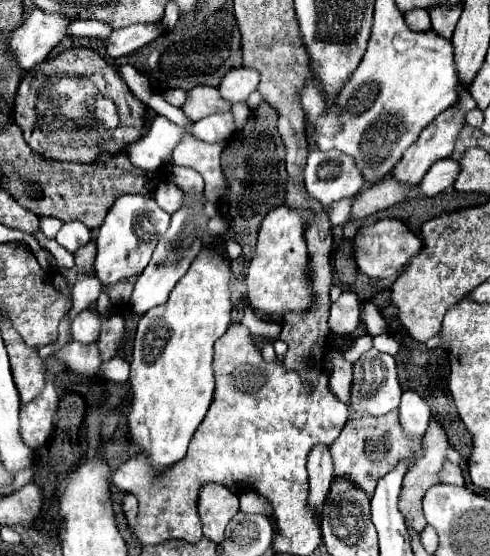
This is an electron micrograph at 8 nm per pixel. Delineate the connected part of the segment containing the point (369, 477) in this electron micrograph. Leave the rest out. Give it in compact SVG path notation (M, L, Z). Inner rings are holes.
M398 409L380 416L372 416L366 412L353 413L346 422L346 427L342 429L338 441L332 443L330 449L334 459L334 475L346 475L358 487L362 487L368 497L372 497L378 479L382 479L388 471L392 471L392 467L396 467L404 457L424 455L422 437L418 439L404 433Z

